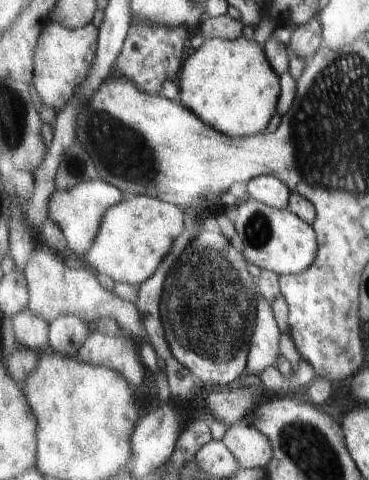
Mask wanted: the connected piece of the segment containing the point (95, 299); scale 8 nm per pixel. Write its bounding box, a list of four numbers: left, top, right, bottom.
[24,247,149,346]

